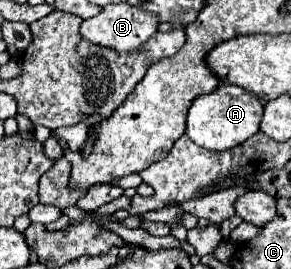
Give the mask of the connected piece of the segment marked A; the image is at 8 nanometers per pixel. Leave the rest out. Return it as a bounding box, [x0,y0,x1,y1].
[187,83,263,151]

